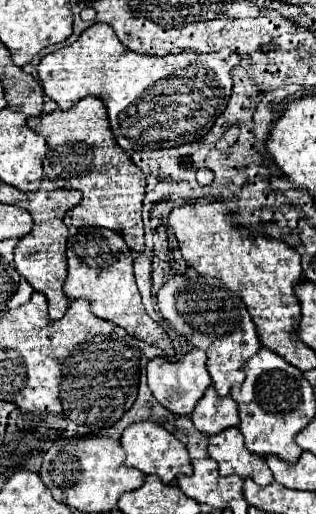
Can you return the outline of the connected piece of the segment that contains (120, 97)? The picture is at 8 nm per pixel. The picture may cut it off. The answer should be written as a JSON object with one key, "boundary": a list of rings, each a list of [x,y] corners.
{"boundary":[[[93,24],[69,46],[59,48],[41,58],[37,66],[39,80],[43,82],[43,90],[49,98],[53,98],[61,110],[71,108],[85,96],[97,96],[105,102],[109,110],[111,130],[125,152],[131,150],[153,150],[163,148],[173,142],[193,142],[199,140],[223,114],[229,94],[233,88],[231,68],[239,64],[237,52],[231,48],[223,48],[219,52],[181,52],[167,56],[143,56],[119,42],[113,28],[109,24]]]}

